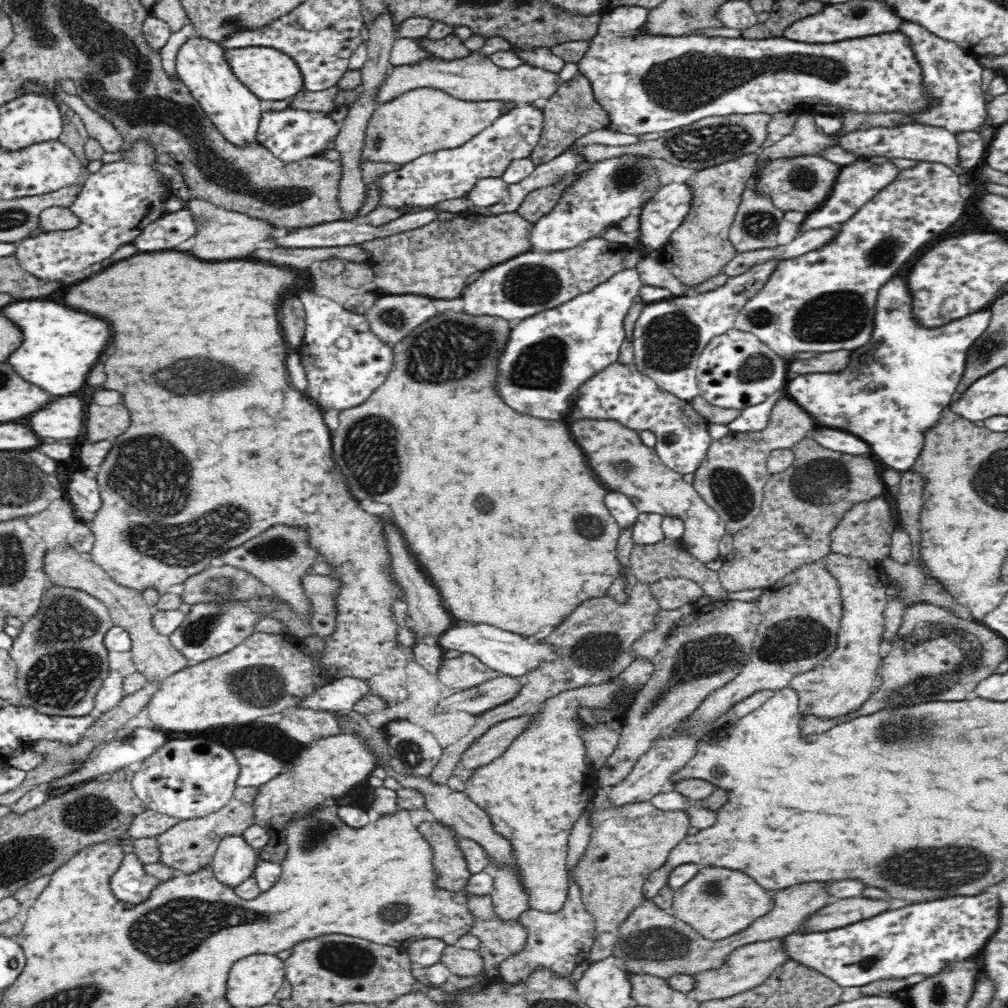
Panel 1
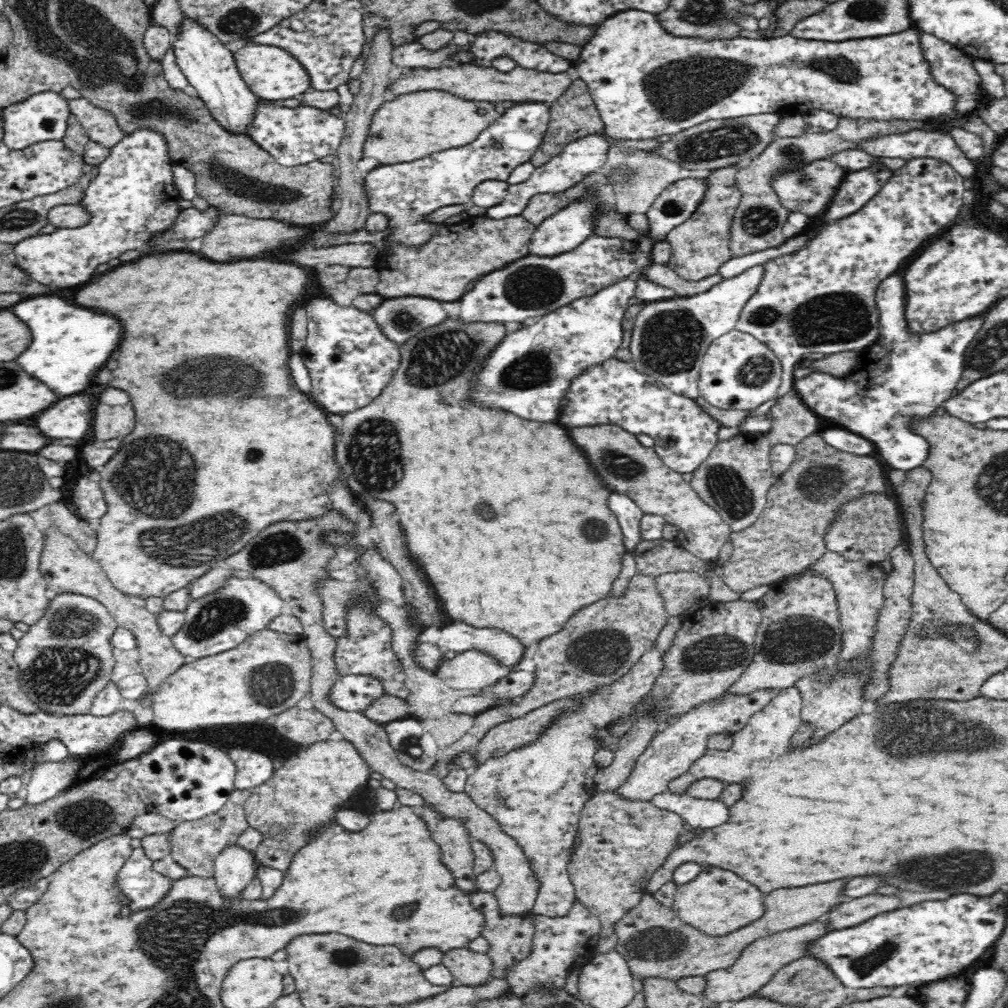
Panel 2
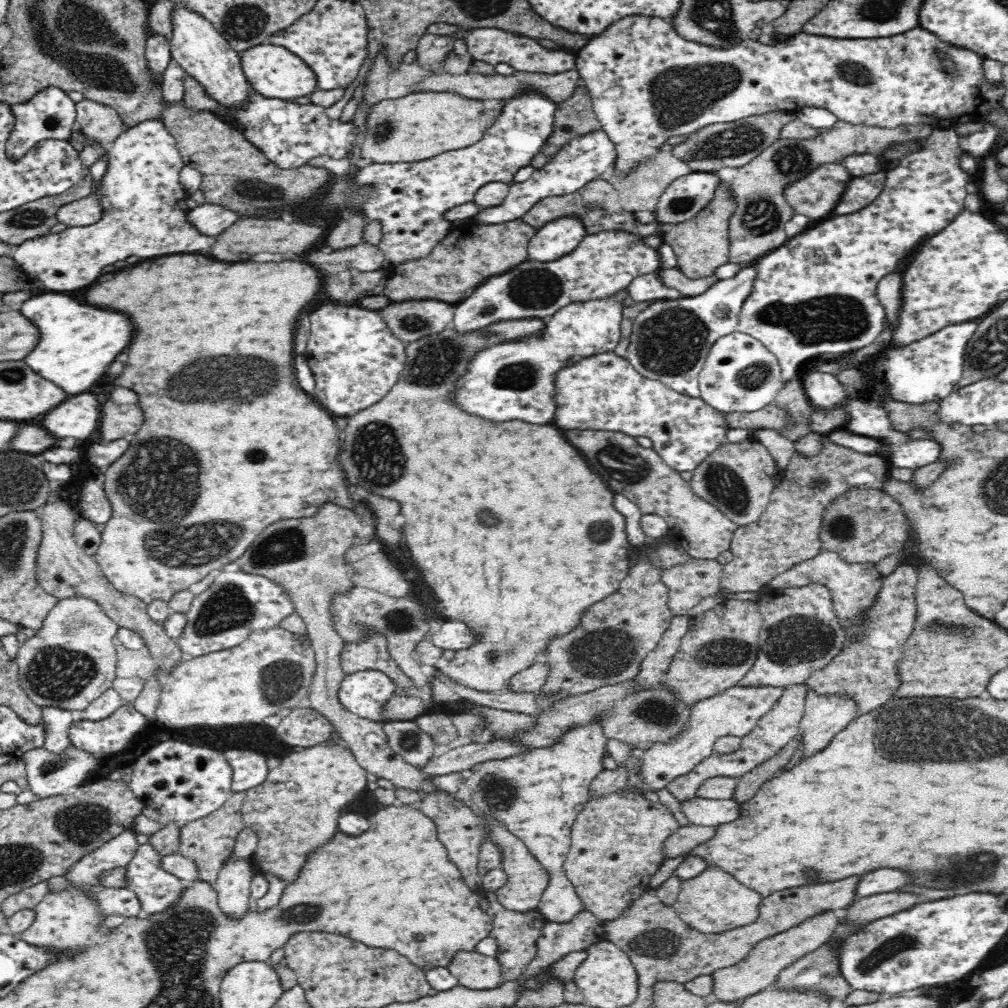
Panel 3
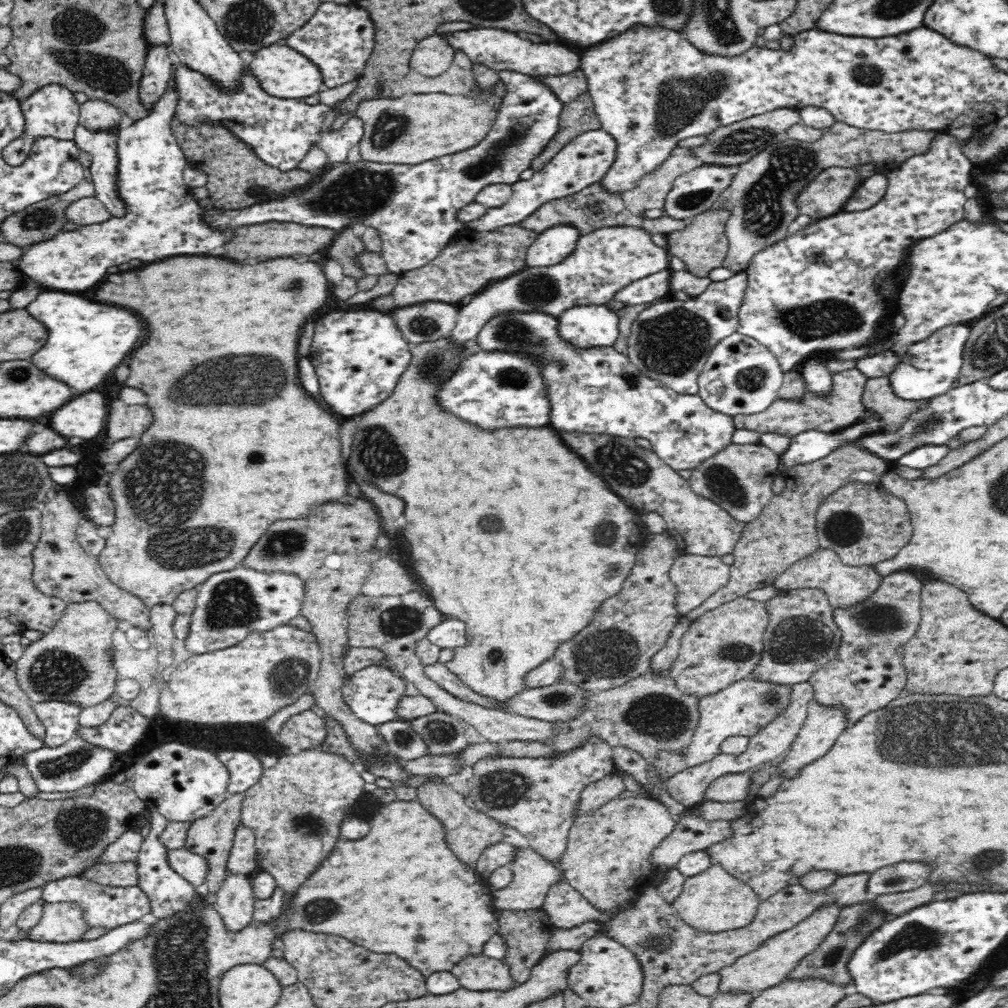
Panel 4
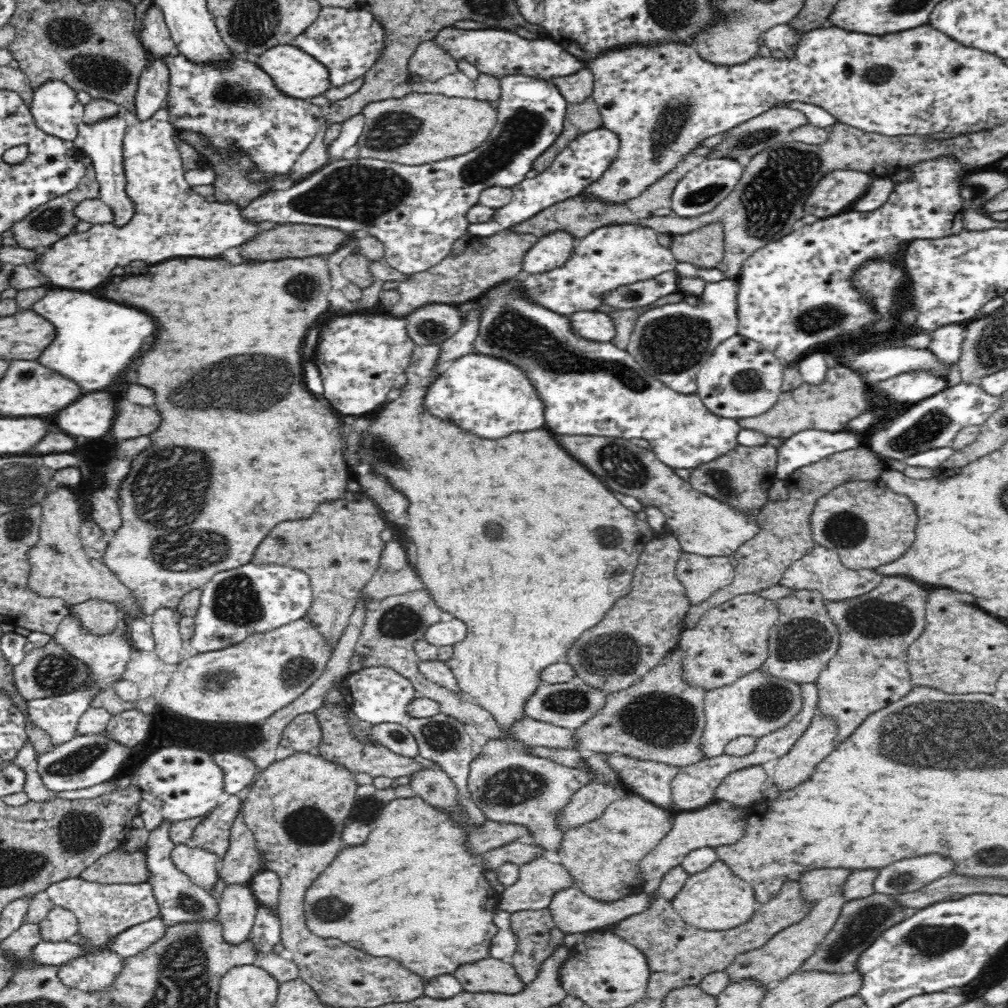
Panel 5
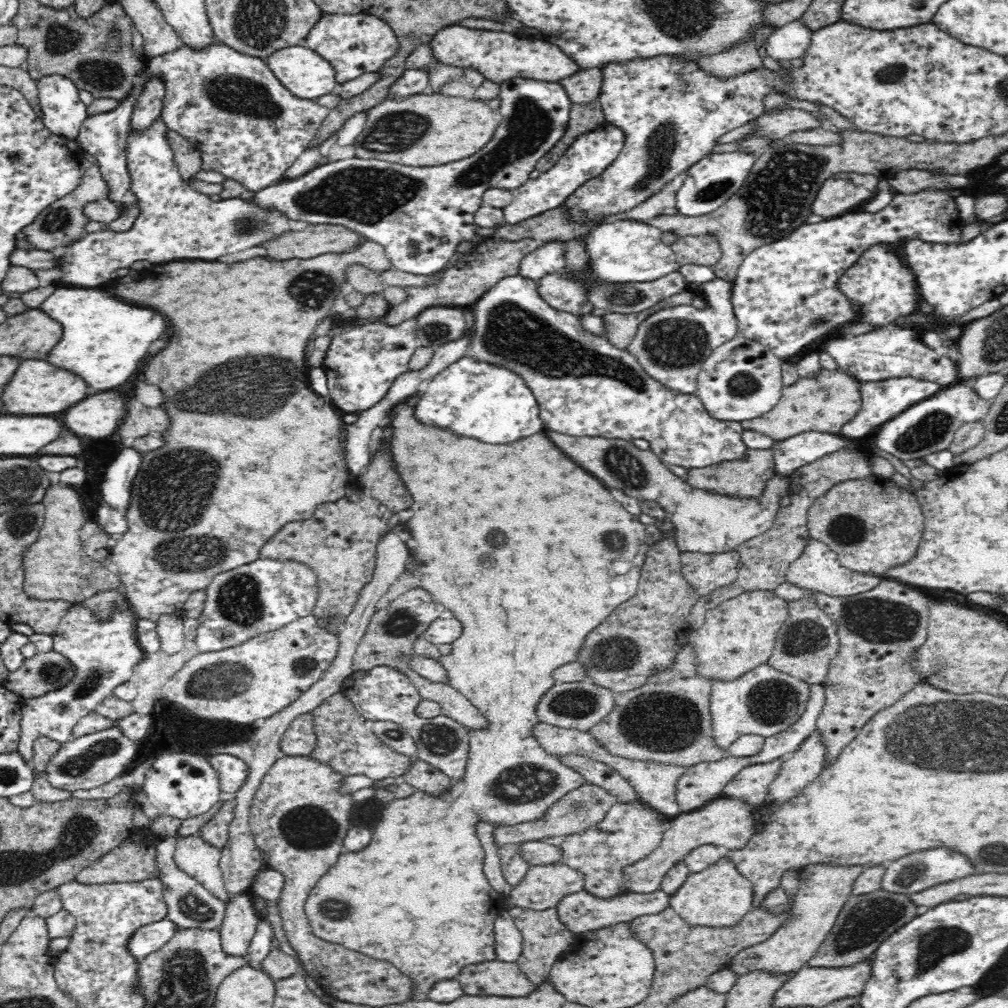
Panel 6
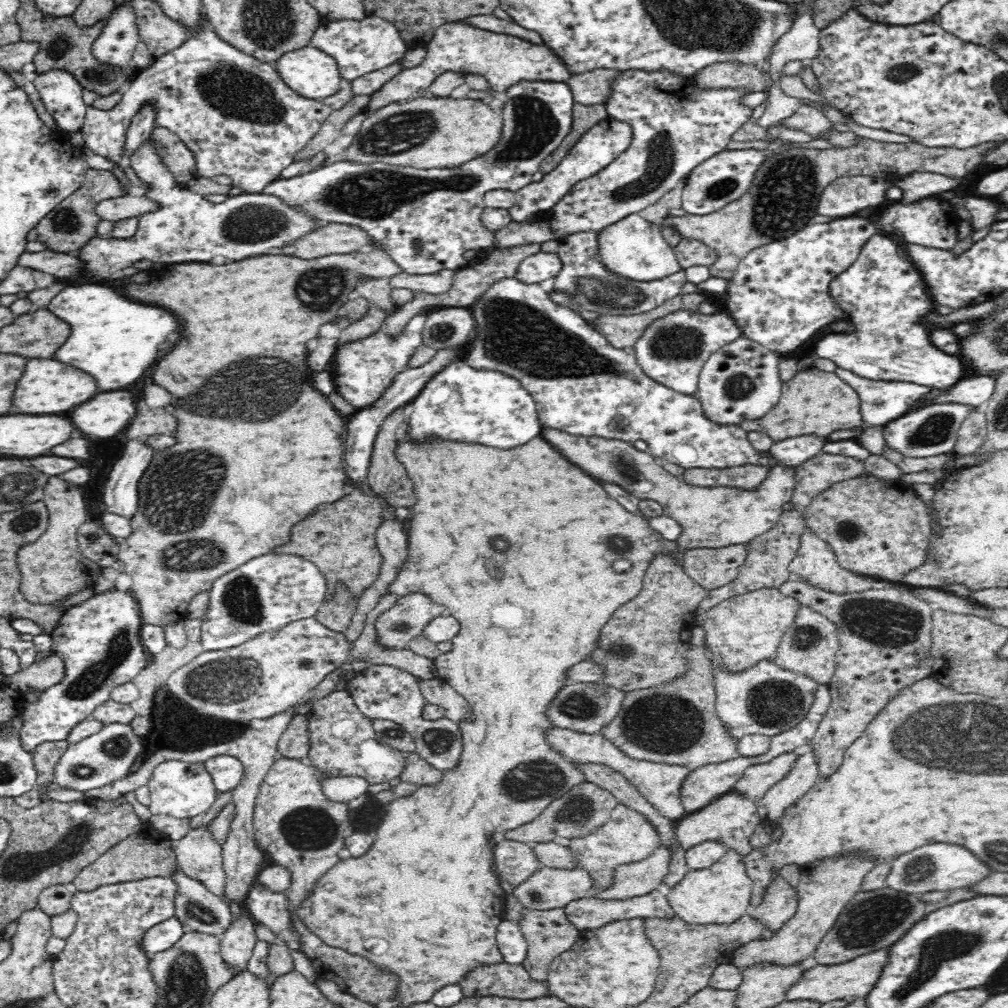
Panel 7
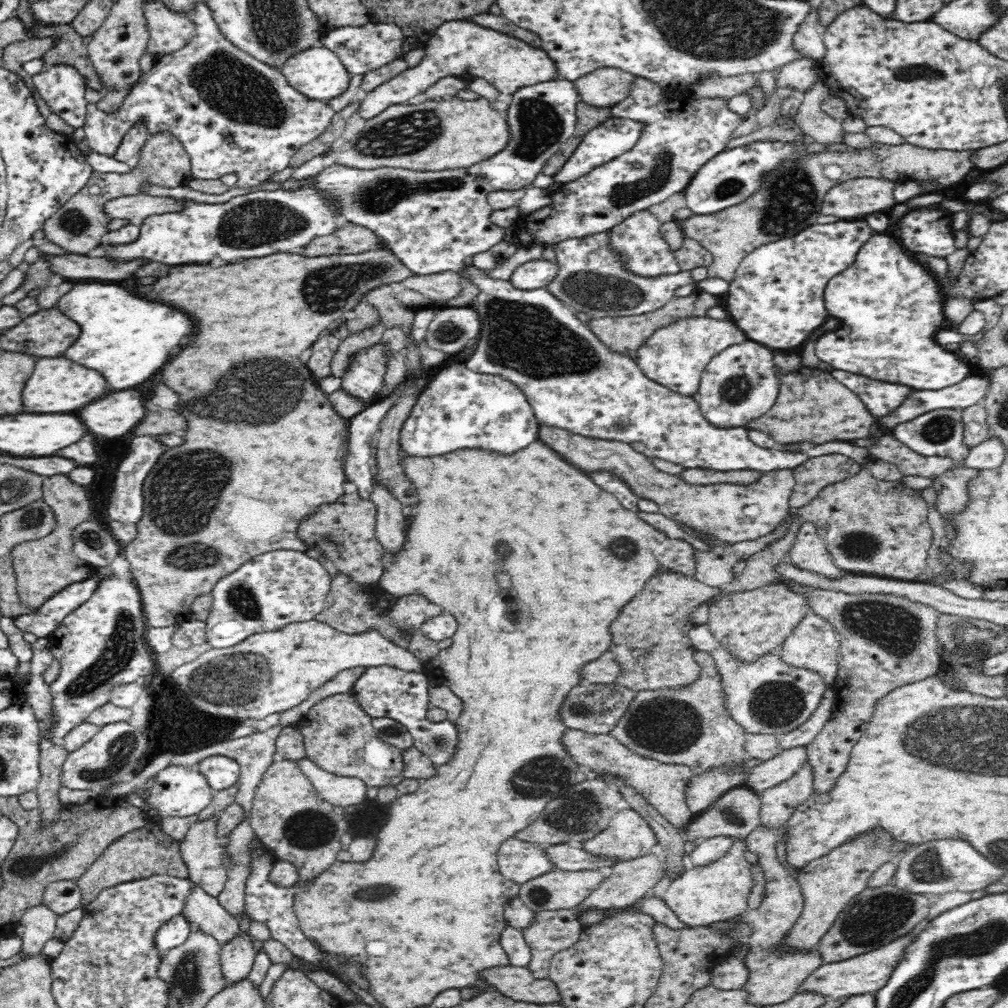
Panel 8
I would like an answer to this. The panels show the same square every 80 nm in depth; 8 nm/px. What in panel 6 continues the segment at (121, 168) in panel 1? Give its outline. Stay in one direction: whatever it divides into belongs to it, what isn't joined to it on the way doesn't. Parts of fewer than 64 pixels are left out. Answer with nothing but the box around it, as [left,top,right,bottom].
[59,117,292,288]

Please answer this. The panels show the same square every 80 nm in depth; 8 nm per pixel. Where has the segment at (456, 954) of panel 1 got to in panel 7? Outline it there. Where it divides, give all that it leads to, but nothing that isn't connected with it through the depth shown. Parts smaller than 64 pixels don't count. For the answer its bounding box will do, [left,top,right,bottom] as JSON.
[459,961,552,1000]

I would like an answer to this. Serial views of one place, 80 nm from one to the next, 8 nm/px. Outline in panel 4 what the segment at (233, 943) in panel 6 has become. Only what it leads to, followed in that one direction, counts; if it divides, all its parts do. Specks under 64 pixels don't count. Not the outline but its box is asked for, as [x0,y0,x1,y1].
[213,875,255,933]

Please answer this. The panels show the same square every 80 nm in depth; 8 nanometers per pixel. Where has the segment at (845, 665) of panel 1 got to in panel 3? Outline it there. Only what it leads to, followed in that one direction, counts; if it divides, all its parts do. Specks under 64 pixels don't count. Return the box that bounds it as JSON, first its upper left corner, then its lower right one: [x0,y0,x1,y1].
[768,549,885,758]

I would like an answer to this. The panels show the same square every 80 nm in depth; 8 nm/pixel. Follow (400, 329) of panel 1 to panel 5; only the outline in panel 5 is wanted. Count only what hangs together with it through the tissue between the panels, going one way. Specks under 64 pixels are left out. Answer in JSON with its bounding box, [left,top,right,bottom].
[408,304,464,345]

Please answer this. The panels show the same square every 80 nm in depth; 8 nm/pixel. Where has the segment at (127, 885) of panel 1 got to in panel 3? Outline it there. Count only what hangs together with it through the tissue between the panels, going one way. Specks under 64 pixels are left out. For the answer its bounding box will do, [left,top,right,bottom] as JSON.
[127,842,187,915]

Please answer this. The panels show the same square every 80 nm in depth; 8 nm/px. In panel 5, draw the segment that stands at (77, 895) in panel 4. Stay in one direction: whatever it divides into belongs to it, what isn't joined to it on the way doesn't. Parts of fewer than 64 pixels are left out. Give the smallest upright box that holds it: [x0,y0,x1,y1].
[44,877,160,993]

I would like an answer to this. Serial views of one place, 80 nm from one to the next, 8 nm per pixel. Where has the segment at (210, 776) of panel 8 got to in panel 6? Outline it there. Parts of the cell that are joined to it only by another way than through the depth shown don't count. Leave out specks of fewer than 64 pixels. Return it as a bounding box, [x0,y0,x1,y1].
[208,754,248,796]

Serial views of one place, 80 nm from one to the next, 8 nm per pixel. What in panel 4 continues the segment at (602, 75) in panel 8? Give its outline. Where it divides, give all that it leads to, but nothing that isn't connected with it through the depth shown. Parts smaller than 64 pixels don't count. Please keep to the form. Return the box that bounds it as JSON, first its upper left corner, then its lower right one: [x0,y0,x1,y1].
[539,68,588,104]

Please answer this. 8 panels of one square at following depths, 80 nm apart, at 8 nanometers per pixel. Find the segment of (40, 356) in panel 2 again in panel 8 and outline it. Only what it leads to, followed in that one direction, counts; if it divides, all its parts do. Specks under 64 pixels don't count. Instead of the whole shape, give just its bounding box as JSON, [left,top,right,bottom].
[57,282,194,390]

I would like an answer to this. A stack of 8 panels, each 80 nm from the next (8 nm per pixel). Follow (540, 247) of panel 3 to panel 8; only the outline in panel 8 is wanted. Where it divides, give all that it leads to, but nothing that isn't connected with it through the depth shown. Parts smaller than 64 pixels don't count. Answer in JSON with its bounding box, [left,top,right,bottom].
[508,260,558,291]

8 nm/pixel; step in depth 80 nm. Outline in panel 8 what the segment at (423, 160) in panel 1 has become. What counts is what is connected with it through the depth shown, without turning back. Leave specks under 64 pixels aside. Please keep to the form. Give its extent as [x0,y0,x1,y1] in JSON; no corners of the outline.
[284,79,580,275]

